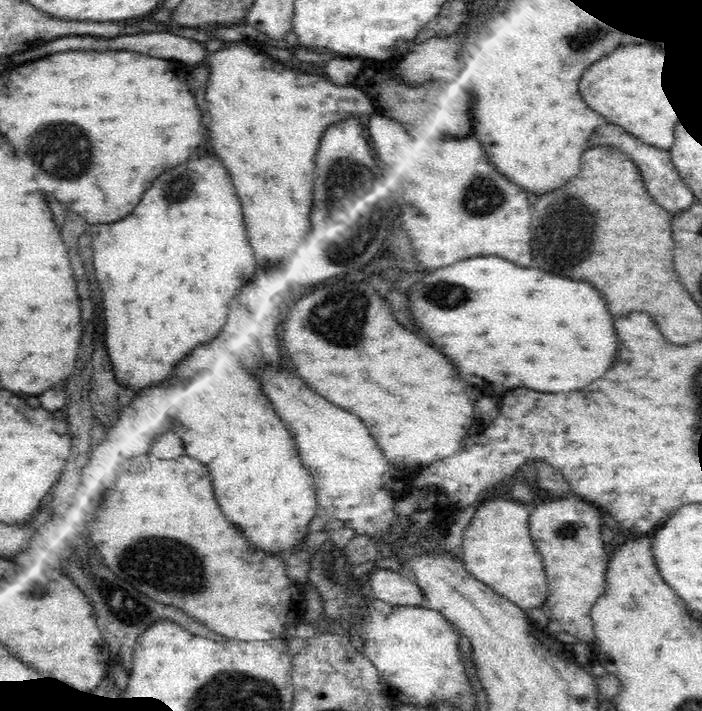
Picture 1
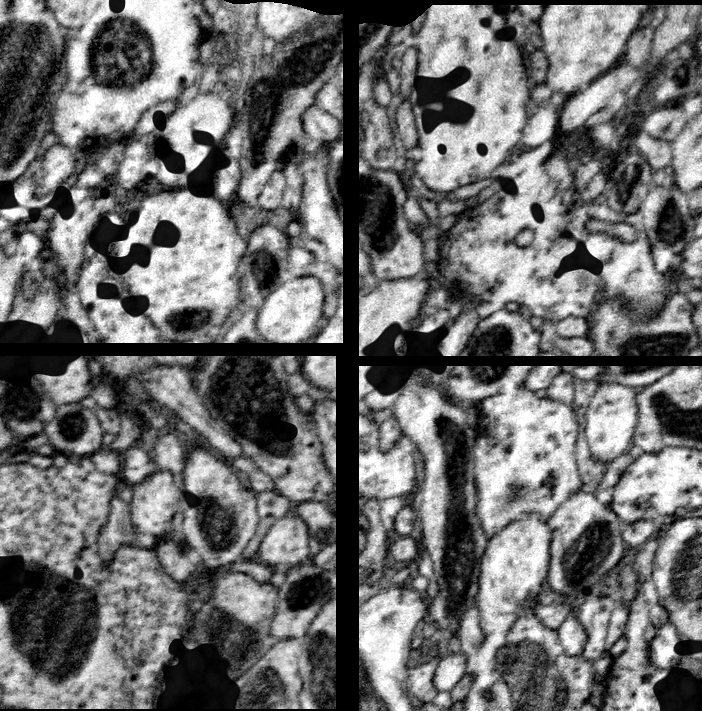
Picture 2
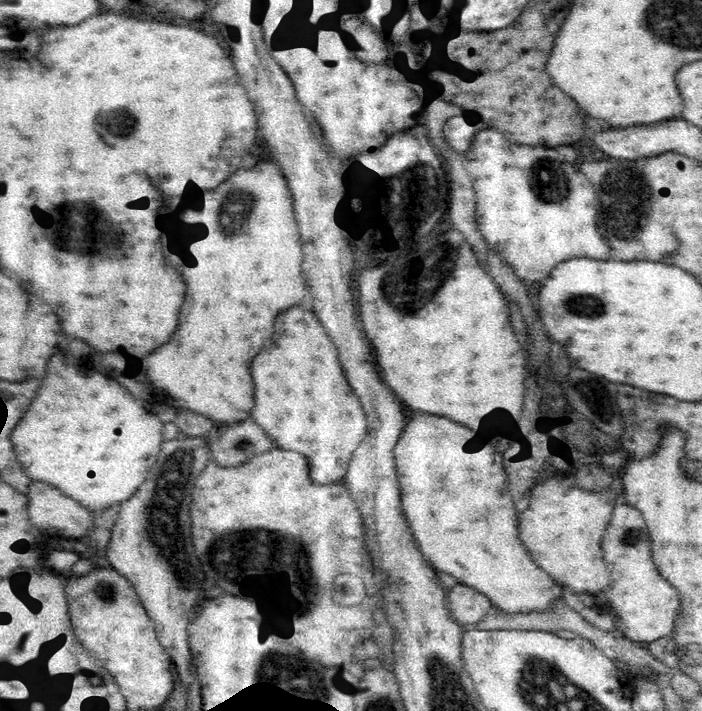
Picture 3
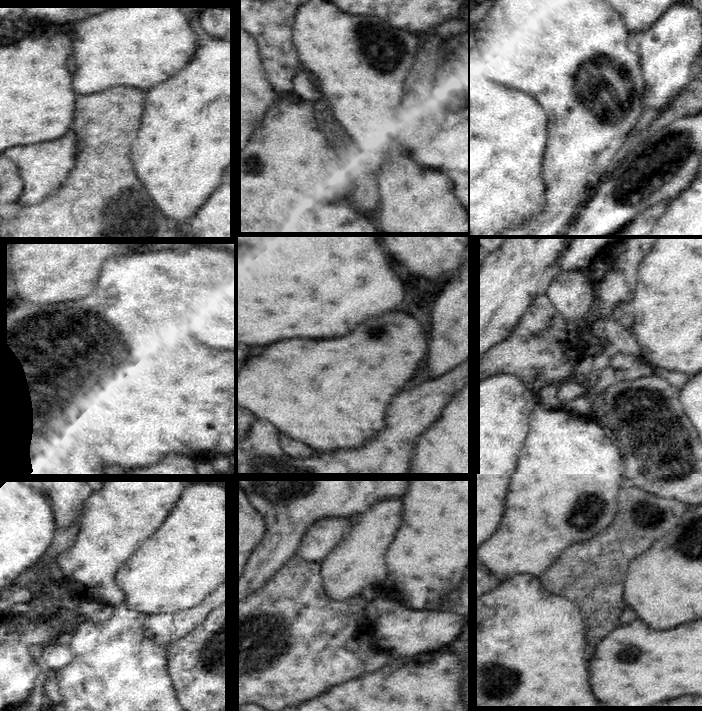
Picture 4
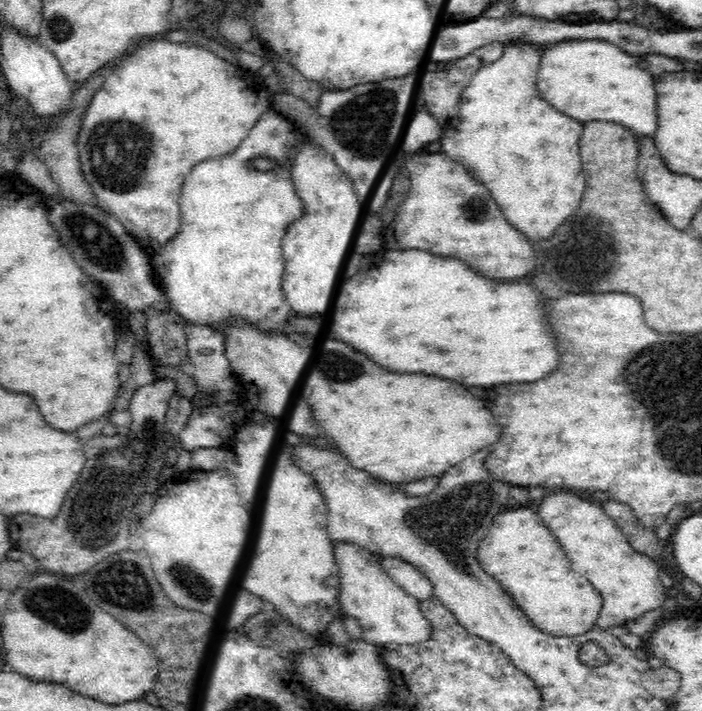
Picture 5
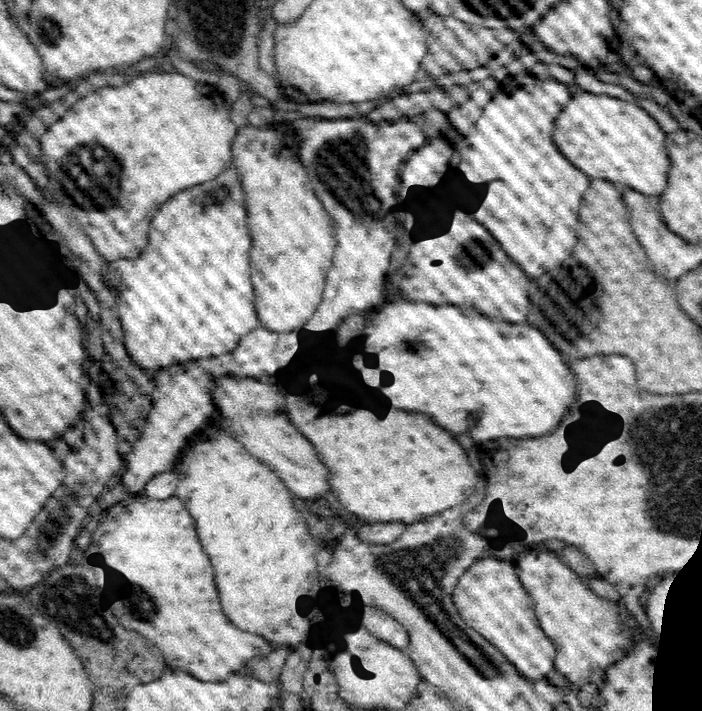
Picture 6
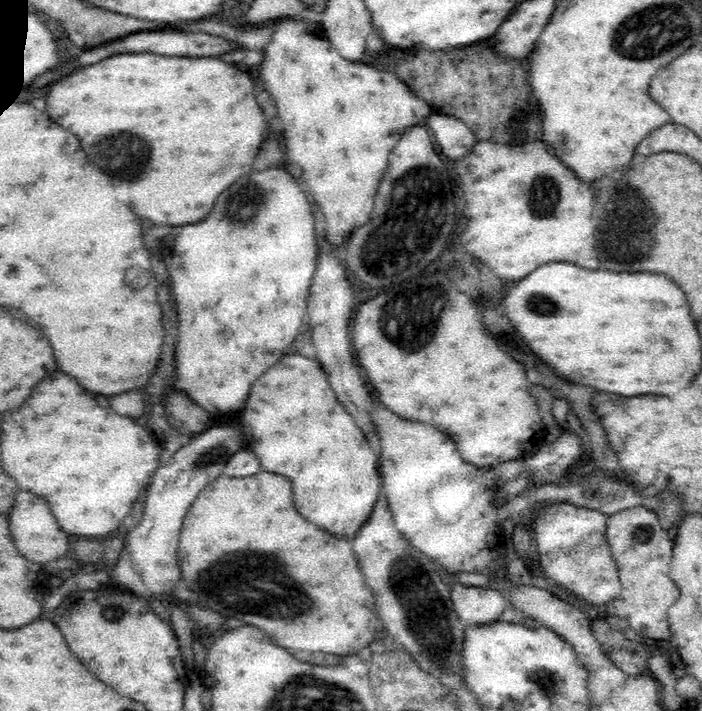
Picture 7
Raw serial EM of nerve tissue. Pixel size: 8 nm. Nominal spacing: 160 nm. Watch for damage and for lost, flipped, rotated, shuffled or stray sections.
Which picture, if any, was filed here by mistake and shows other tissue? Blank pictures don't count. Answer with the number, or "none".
2

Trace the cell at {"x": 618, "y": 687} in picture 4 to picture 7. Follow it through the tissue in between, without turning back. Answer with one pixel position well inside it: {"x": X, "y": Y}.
{"x": 28, "y": 674}

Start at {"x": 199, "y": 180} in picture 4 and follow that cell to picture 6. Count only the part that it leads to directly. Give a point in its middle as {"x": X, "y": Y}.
{"x": 508, "y": 175}

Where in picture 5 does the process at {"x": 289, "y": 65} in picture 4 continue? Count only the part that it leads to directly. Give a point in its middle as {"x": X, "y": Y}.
{"x": 442, "y": 84}

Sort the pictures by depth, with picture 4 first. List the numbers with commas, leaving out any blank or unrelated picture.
4, 5, 6, 1, 7, 3

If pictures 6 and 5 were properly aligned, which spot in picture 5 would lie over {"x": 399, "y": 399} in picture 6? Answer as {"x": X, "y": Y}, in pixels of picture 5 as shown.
{"x": 412, "y": 351}

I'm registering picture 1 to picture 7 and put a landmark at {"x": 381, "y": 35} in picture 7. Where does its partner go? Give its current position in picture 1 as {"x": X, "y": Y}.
{"x": 314, "y": 36}

